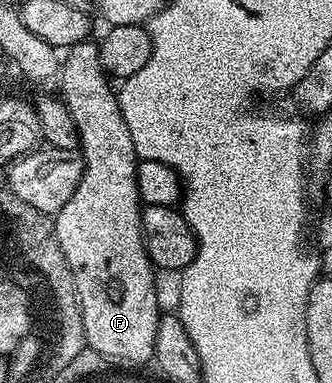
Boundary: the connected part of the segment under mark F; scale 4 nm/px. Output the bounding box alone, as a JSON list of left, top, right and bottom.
[54,42,163,363]

